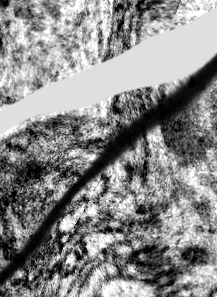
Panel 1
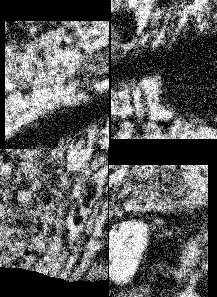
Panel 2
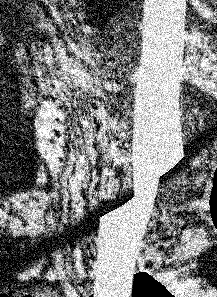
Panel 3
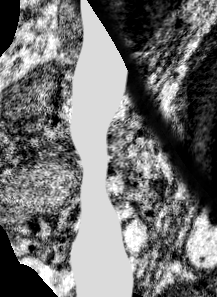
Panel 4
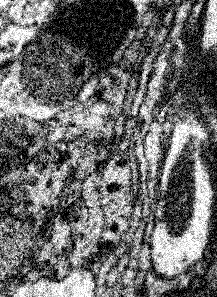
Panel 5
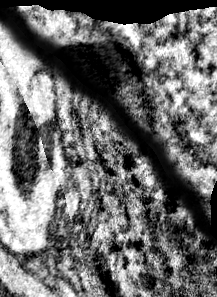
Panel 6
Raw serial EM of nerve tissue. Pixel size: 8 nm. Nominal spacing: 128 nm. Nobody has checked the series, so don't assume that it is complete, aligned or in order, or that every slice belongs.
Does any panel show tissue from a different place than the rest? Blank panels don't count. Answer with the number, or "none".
none

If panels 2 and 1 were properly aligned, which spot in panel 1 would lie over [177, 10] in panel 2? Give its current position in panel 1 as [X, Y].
[139, 17]

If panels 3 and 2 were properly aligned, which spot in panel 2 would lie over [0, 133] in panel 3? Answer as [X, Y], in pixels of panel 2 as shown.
[196, 70]

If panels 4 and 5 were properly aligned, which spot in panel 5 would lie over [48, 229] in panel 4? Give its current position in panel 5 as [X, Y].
[47, 250]

